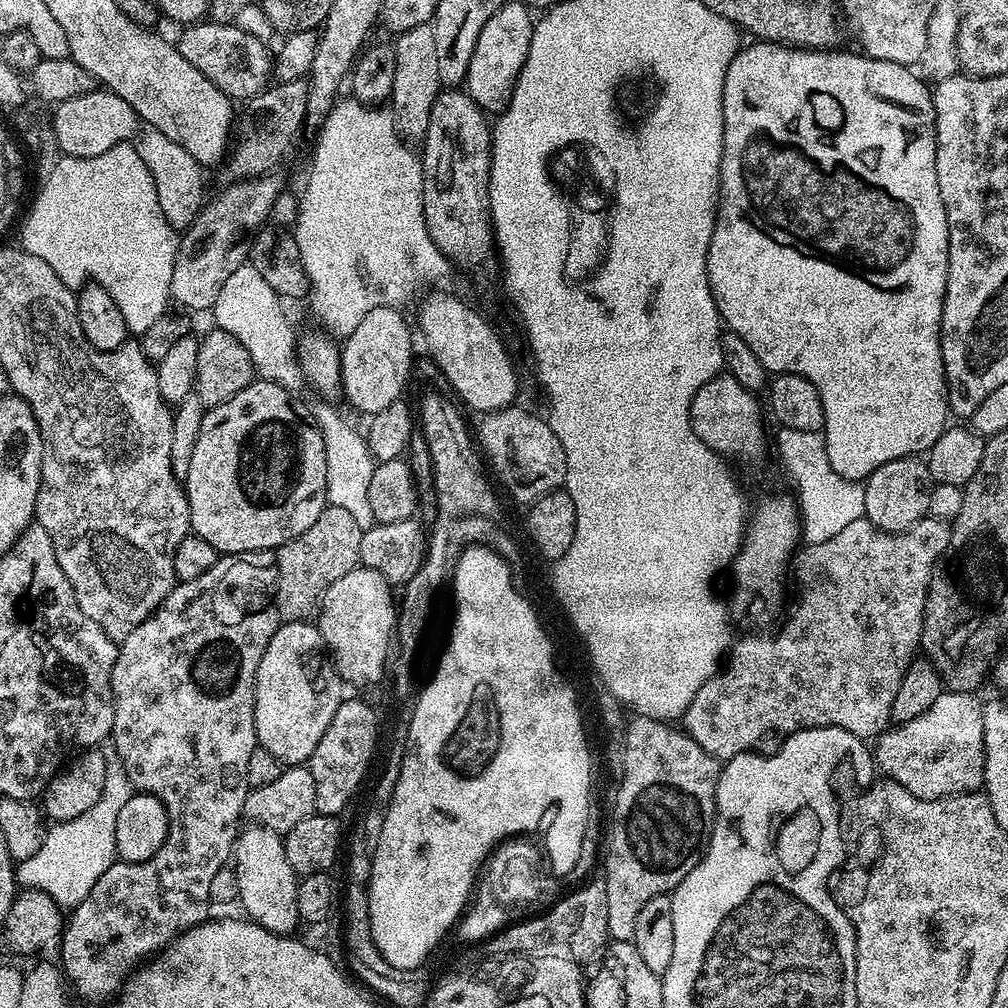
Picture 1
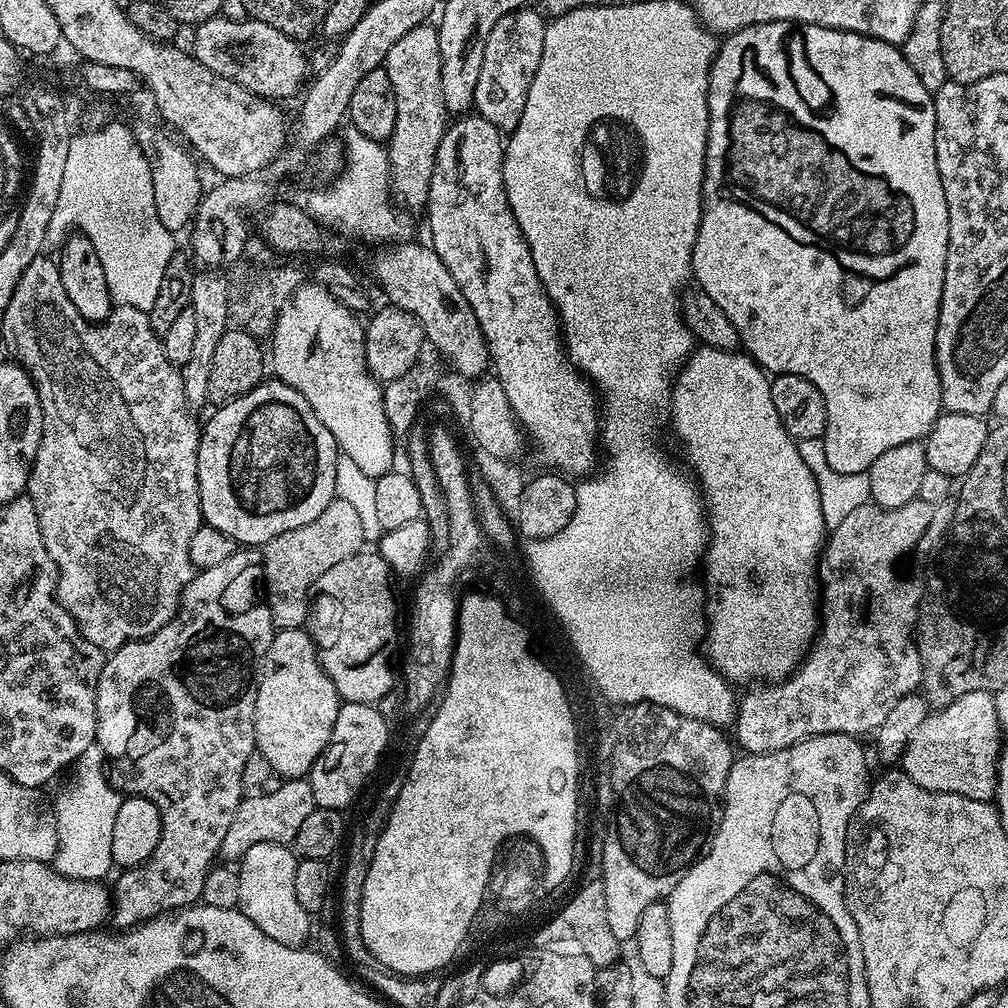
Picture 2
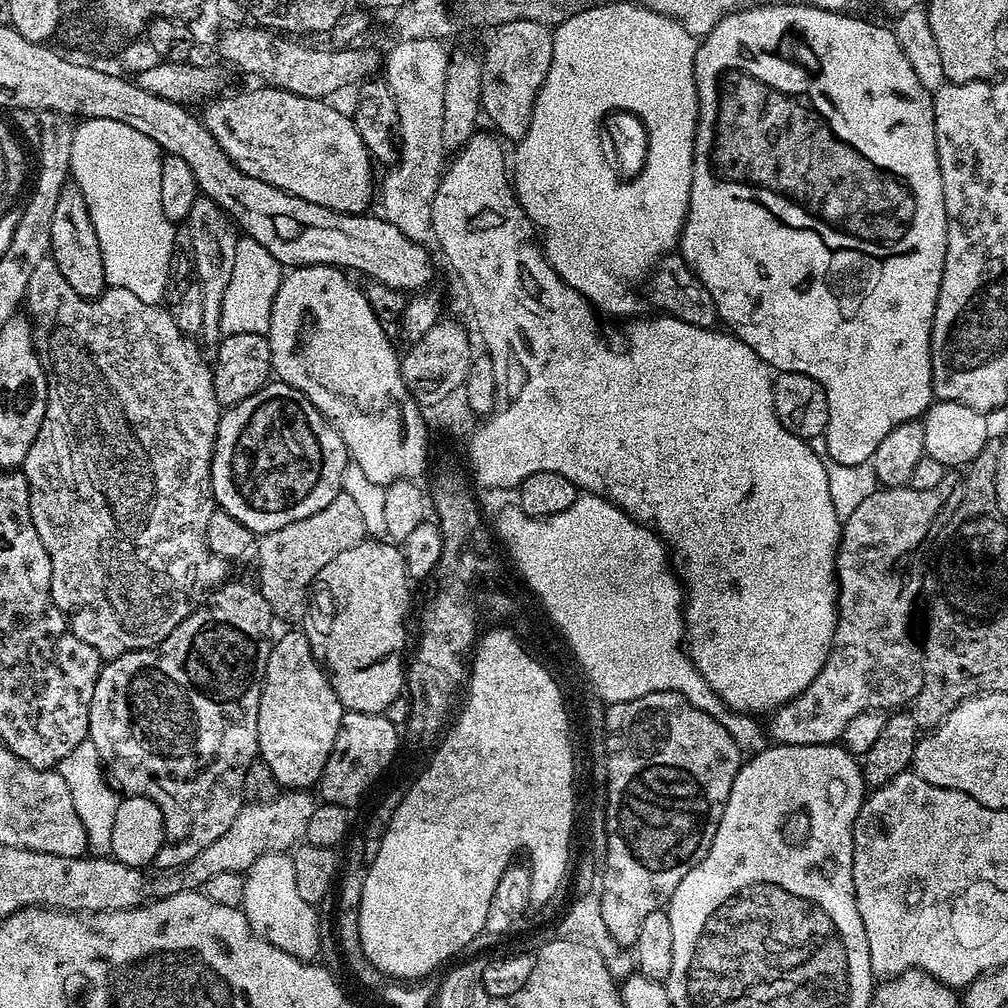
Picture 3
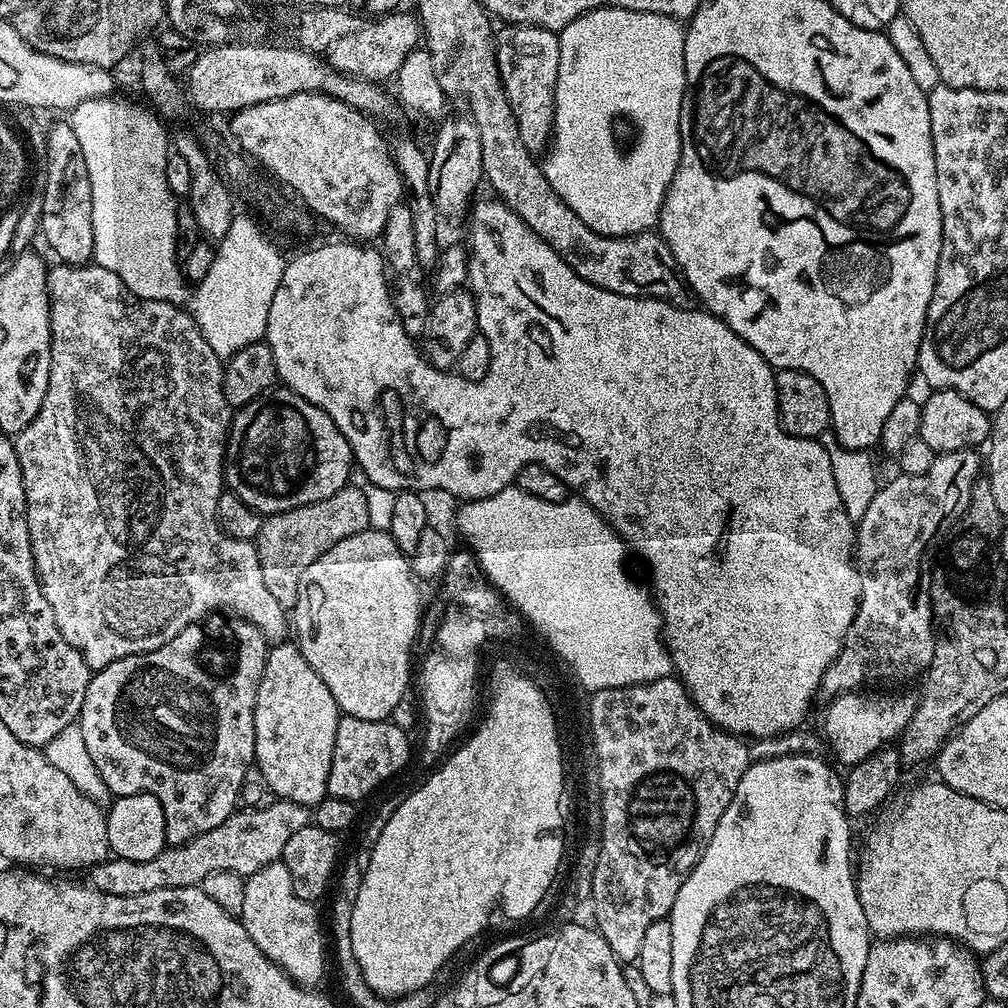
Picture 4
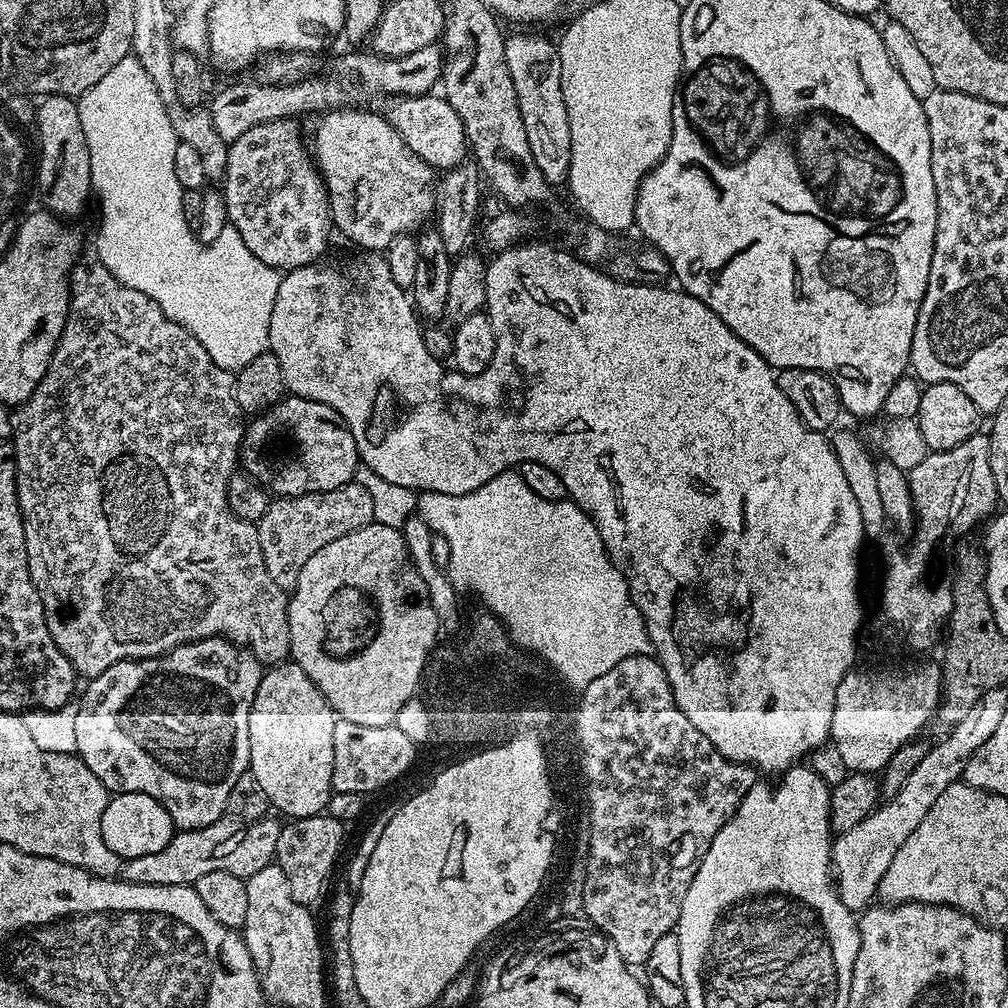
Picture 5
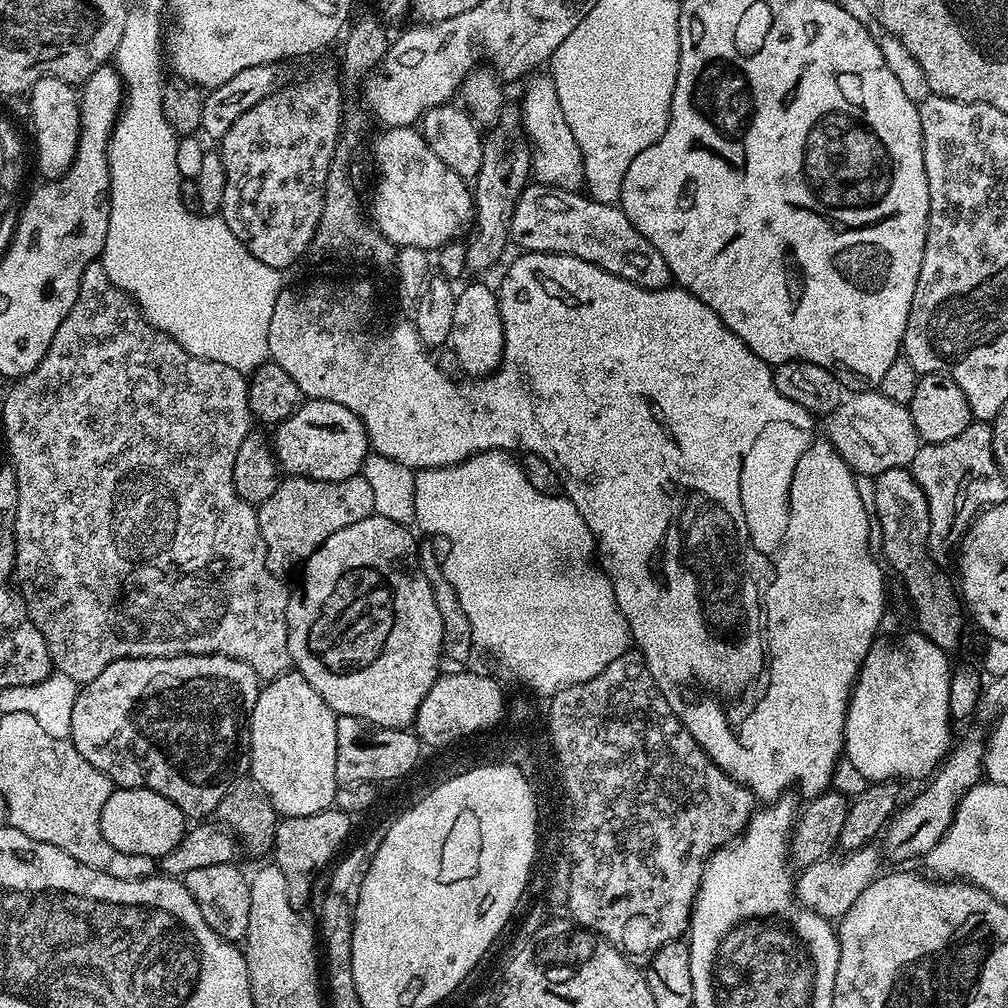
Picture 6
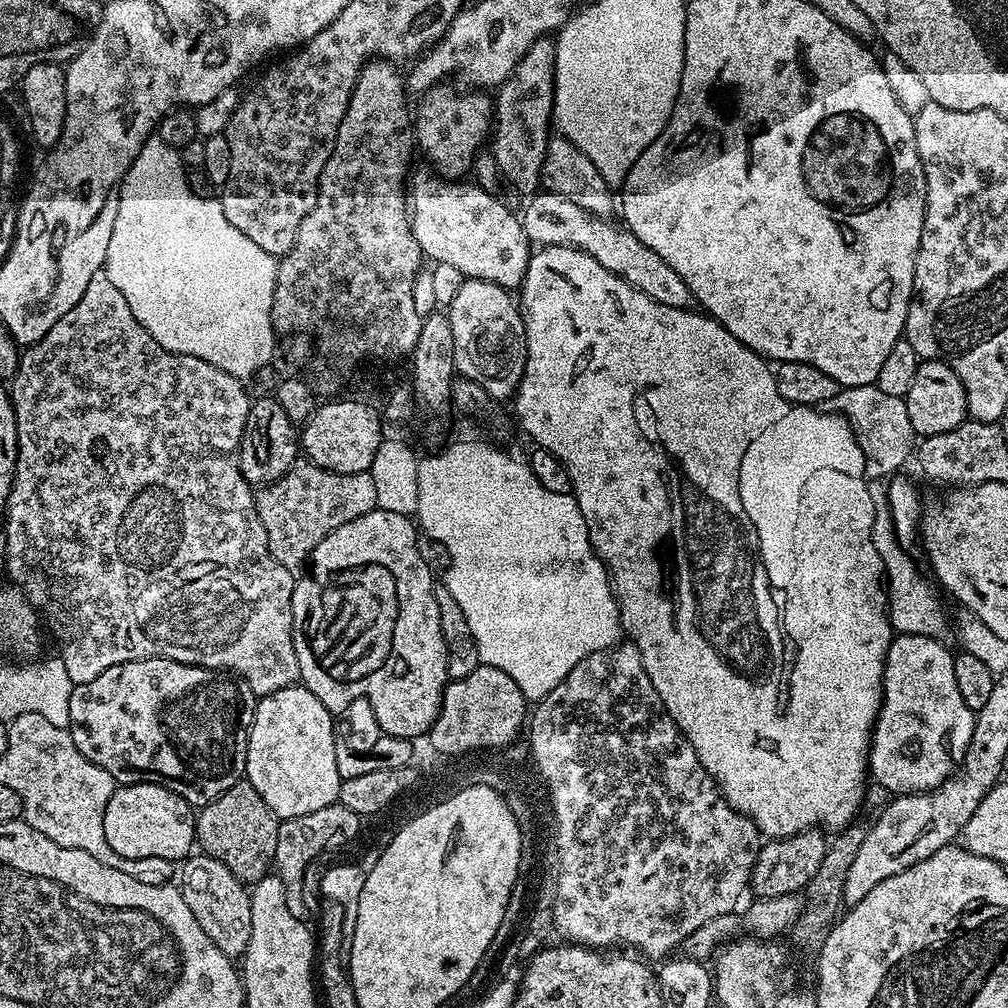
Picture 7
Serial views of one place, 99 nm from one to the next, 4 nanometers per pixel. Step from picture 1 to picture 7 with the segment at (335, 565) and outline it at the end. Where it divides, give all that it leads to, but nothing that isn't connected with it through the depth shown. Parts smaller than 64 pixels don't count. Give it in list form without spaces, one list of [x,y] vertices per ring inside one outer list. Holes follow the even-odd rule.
[[[297,462],[291,470],[272,484],[263,485],[255,493],[258,518],[262,518],[262,526],[266,530],[268,549],[279,564],[293,570],[303,569],[309,563],[312,551],[338,526],[350,522],[367,512],[377,511],[377,492],[374,490],[374,478],[371,471],[358,474],[338,474],[320,468],[311,462]]]

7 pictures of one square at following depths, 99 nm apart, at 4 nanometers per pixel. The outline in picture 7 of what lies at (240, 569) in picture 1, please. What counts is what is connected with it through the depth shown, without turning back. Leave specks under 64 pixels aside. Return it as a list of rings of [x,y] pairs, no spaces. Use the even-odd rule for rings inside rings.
[[[151,656],[145,660],[135,660],[134,662],[122,662],[118,666],[110,666],[110,670],[102,670],[98,678],[93,678],[91,682],[75,685],[70,694],[70,718],[67,729],[72,733],[74,746],[82,750],[90,762],[102,766],[115,778],[117,785],[126,784],[160,784],[163,788],[174,790],[186,802],[202,809],[207,806],[212,799],[218,798],[223,791],[229,790],[244,776],[246,766],[246,750],[248,749],[248,731],[252,729],[252,719],[256,713],[256,702],[258,697],[250,690],[250,686],[244,680],[229,674],[224,670],[214,668],[199,668],[193,664],[183,664],[177,660],[168,660],[164,656]]]

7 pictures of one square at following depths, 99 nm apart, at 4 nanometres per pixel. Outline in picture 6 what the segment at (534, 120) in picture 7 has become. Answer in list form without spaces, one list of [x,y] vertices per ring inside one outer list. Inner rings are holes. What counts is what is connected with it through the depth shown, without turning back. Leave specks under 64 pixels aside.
[[[505,106],[495,124],[491,125],[489,132],[483,137],[481,169],[474,179],[474,231],[466,240],[466,262],[473,273],[480,272],[483,268],[494,267],[499,262],[504,247],[509,246],[512,211],[532,176],[532,145],[528,143],[528,135],[524,132],[524,117],[521,109]]]

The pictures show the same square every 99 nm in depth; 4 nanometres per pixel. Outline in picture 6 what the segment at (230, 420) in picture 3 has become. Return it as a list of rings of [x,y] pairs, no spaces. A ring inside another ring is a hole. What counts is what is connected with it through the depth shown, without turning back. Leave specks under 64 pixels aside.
[[[305,399],[300,408],[294,410],[294,414],[290,414],[290,418],[275,425],[274,432],[276,432],[276,436],[274,435],[276,462],[288,476],[305,476],[315,480],[338,482],[357,475],[363,469],[364,459],[370,455],[364,424],[353,412],[346,410],[346,406],[338,406],[338,402]]]

